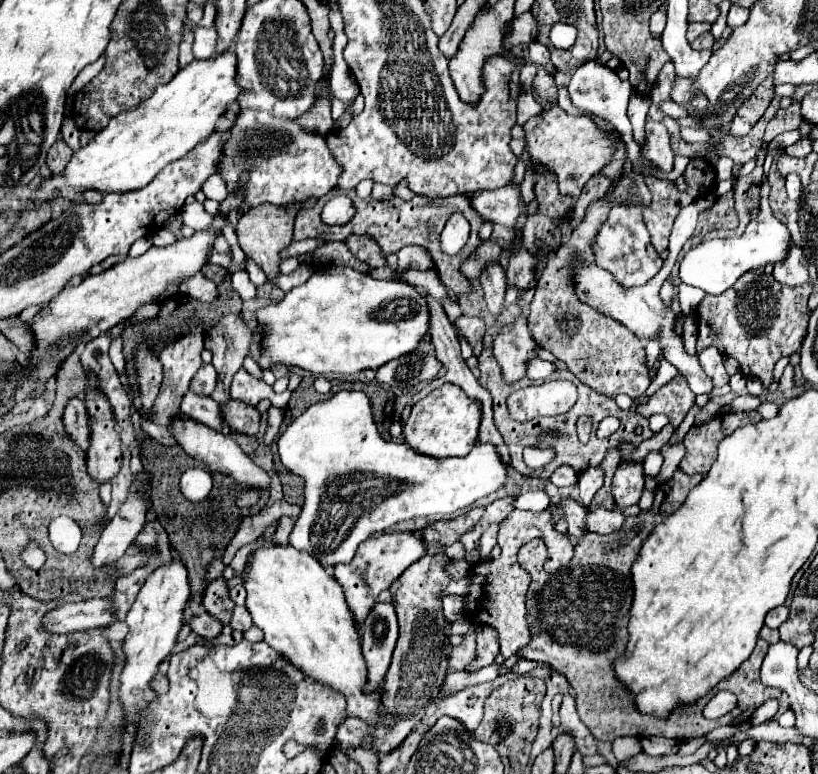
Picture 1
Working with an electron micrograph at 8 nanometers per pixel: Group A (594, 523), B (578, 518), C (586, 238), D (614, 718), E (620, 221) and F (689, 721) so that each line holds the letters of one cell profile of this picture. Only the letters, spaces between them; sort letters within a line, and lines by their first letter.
A
B
C
D F
E

